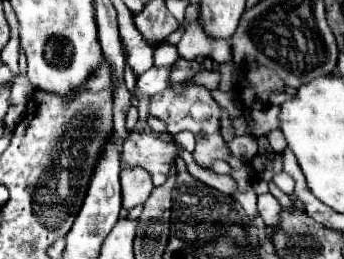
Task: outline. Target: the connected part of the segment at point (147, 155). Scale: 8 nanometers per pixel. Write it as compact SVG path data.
M130 132L122 144L122 164L128 168L142 166L150 172L152 182L162 186L168 178L170 166L180 158L178 144L174 140L166 142L152 134Z

